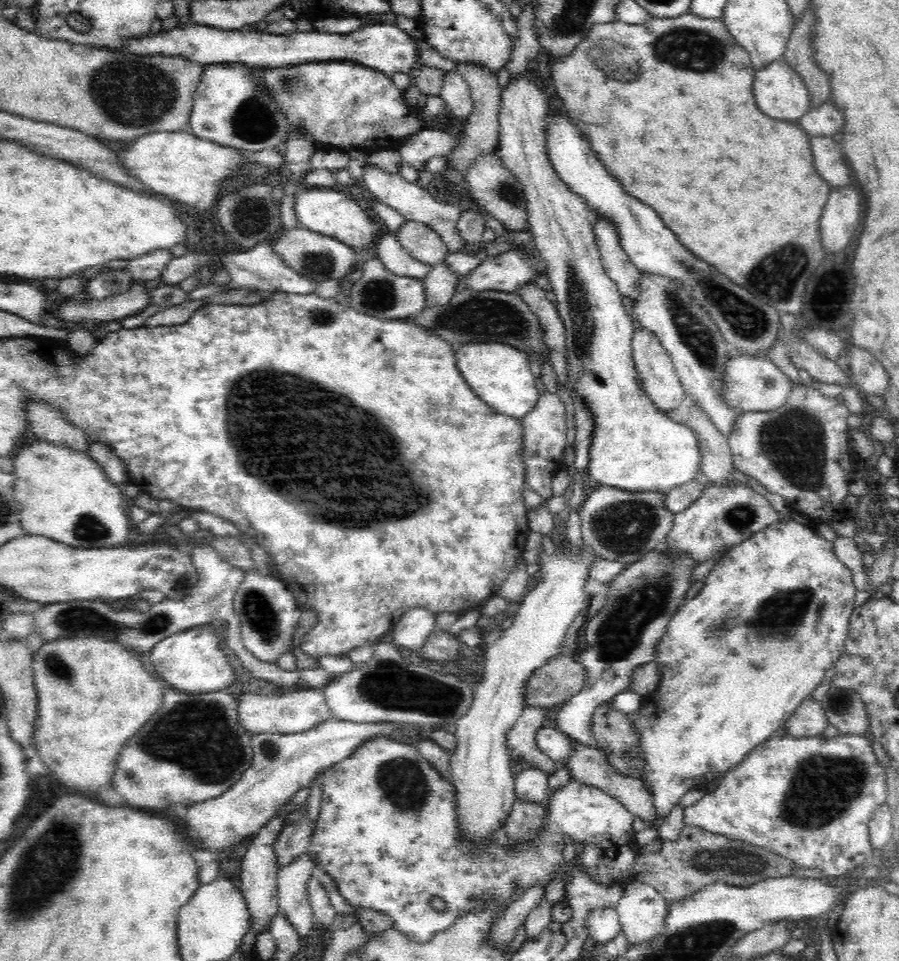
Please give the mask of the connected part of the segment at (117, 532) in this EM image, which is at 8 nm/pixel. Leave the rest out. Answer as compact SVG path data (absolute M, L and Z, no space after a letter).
M22 439L12 454L13 475L15 476L14 499L19 505L19 523L24 534L42 535L62 542L73 548L113 548L126 545L130 530L128 511L124 508L124 498L119 486L110 482L96 460L88 453L72 449L68 445L58 445L44 439L36 439L29 444Z

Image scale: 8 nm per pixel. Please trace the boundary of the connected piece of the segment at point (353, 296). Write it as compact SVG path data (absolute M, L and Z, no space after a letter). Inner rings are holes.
M372 258L361 265L363 275L353 284L348 296L348 305L354 310L376 318L404 320L412 314L418 314L426 307L426 293L423 280L407 276L398 276L390 272L378 258Z

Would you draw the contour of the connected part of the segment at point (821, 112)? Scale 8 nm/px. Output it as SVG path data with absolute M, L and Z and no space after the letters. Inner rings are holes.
M829 99L820 106L811 108L797 121L807 137L833 137L841 132L843 127L843 116L840 109Z

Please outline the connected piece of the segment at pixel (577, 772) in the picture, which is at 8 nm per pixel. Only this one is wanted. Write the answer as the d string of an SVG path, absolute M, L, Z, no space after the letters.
M571 739L571 742L573 742L573 750L575 751L569 756L570 758L568 758L566 764L557 764L558 769L563 768L568 770L569 775L576 782L589 784L590 786L602 789L606 794L620 801L634 817L638 816L641 818L646 825L661 827L667 816L659 818L655 814L653 796L644 786L642 779L630 778L629 776L620 774L606 761L603 752L600 752L598 749L594 749L594 747L590 747L590 745L586 745L586 743L582 743L582 741L576 739Z

